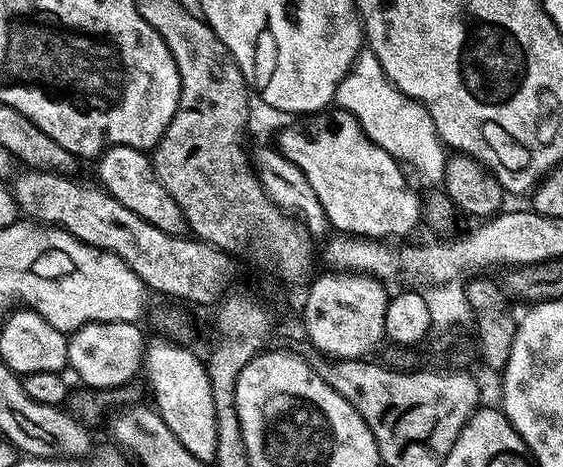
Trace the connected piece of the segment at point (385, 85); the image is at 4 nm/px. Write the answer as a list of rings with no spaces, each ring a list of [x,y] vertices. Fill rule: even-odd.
[[[365,49],[353,60],[347,76],[338,84],[334,102],[358,120],[370,141],[390,152],[390,156],[409,171],[417,170],[428,182],[443,183],[446,147],[437,136],[426,108],[408,98],[389,80],[372,50]]]

